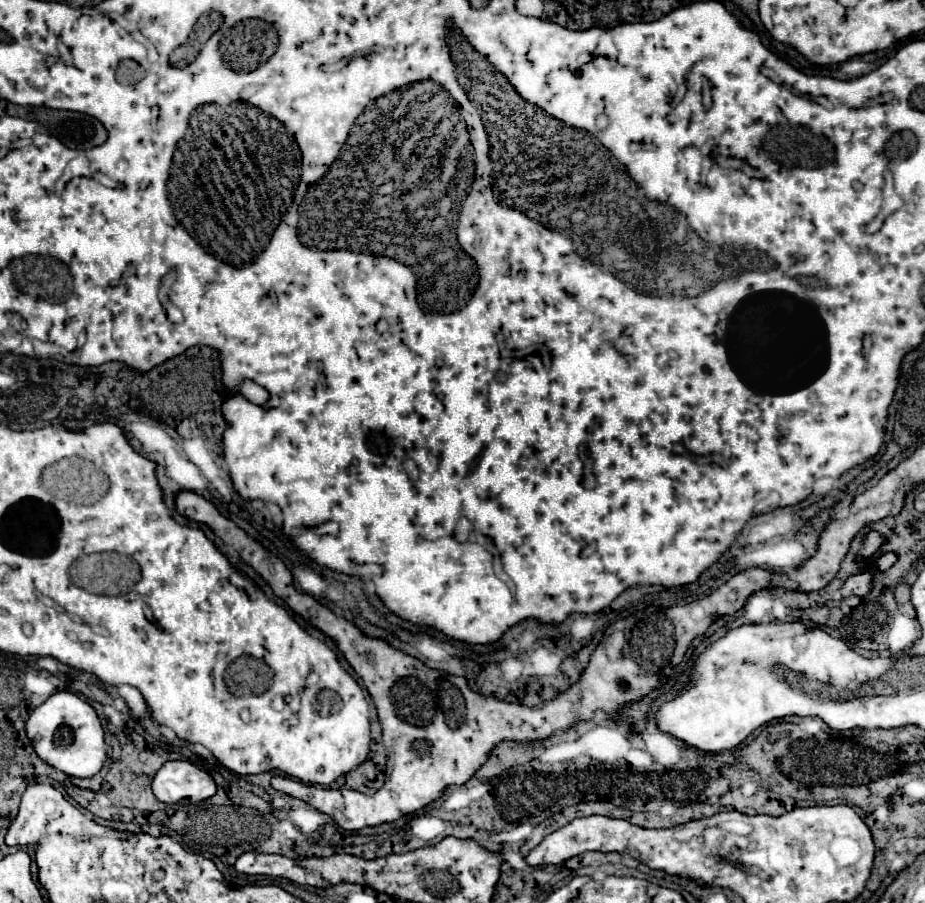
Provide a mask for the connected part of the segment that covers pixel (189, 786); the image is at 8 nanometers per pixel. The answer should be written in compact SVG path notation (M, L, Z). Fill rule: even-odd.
M167 761L153 779L153 793L163 803L181 803L191 797L193 797L193 803L197 803L215 795L215 781L207 771L199 769L189 761Z

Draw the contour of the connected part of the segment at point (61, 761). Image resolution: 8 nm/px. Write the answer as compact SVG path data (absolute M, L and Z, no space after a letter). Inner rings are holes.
M71 691L53 693L27 719L27 737L33 741L37 755L55 769L73 777L93 777L101 771L105 753L105 731L97 711Z

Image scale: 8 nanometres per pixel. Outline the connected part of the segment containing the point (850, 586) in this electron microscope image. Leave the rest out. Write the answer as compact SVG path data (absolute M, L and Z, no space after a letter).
M863 571L863 573L857 573L857 575L851 575L845 585L843 585L843 597L849 597L849 595L857 595L857 597L863 597L869 587L871 587L871 577L873 577L873 571Z

